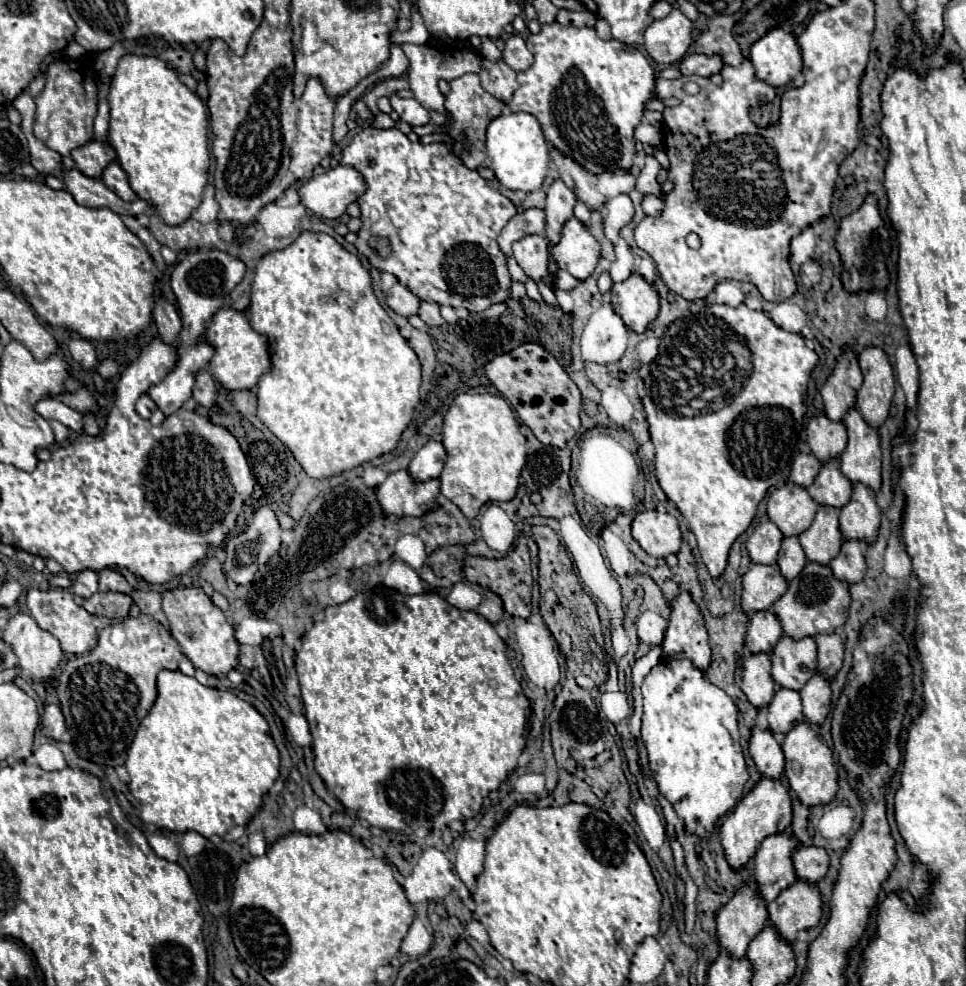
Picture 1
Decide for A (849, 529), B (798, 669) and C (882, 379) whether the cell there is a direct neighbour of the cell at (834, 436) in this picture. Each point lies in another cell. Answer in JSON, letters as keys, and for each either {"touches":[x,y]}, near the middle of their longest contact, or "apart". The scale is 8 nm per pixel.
{"A":"apart","B":"apart","C":"apart"}

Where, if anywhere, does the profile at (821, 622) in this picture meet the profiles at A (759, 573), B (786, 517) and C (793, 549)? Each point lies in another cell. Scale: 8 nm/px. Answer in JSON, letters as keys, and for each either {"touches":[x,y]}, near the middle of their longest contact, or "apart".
{"A":{"touches":[780,596]},"B":"apart","C":{"touches":[799,573]}}

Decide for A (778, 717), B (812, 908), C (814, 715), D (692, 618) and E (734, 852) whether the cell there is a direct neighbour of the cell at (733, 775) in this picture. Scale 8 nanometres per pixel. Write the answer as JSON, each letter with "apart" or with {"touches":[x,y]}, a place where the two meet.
{"A":"apart","B":"apart","C":"apart","D":{"touches":[688,659]},"E":{"touches":[735,805]}}

